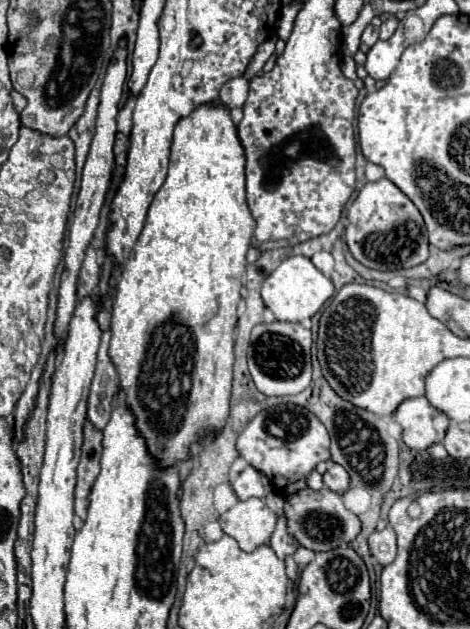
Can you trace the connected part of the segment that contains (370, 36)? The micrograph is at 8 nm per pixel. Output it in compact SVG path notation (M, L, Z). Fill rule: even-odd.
M376 16L376 18L372 18L372 22L366 26L366 30L364 30L364 34L362 34L362 44L360 44L360 50L362 50L362 52L368 52L368 50L376 44L380 24L382 24L382 20Z

